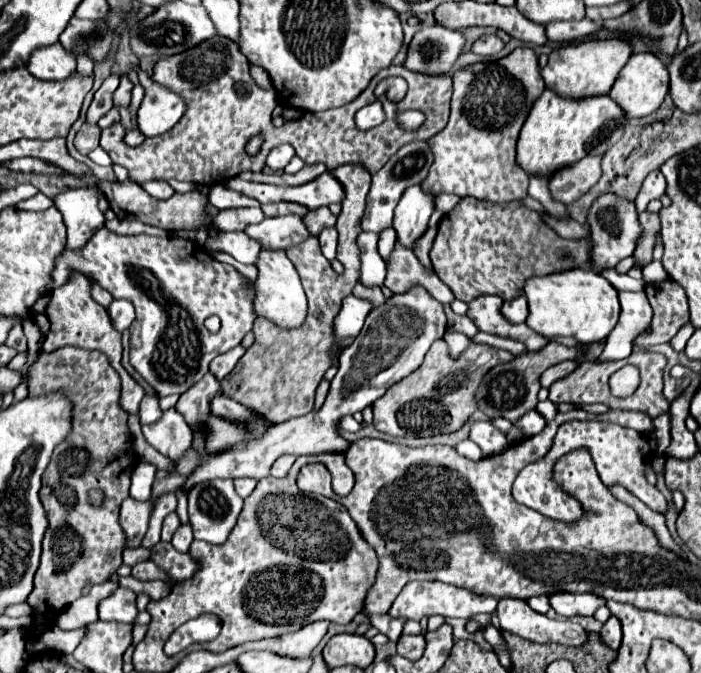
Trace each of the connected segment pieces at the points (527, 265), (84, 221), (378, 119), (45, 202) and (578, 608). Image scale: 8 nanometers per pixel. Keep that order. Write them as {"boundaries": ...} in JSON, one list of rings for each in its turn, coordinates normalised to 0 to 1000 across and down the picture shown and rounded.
{"boundaries":[[[[659,293],[631,325],[613,370],[613,388],[622,409],[628,409],[650,444],[670,450],[685,438],[713,438],[722,447],[745,438],[745,421],[759,409],[785,409],[839,394],[842,367],[842,355],[802,355],[745,299],[702,302]]],[[[137,272],[123,278],[97,281],[80,290],[77,308],[88,316],[97,337],[97,364],[100,370],[117,367],[140,337],[148,337],[148,319],[140,311],[146,284]]],[[[535,150],[516,159],[506,169],[506,181],[514,193],[525,193],[528,189],[536,189],[548,180],[548,165],[544,152]]],[[[54,287],[54,290],[49,290],[49,293],[37,296],[37,299],[23,302],[20,308],[23,308],[23,311],[29,311],[29,314],[63,314],[63,311],[74,308],[74,299],[71,299],[71,293],[66,293],[66,290],[60,290],[60,287]]],[[[790,881],[782,887],[785,902],[802,914],[802,917],[822,917],[822,914],[847,914],[847,908],[862,899],[862,890],[847,884],[847,881],[836,881],[836,884],[825,884],[825,881]]]]}

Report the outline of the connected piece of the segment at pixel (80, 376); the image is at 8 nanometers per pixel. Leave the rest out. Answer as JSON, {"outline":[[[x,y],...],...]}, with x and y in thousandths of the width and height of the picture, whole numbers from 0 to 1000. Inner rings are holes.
{"outline":[[[88,516],[77,525],[60,525],[57,533],[40,551],[40,581],[46,590],[71,584],[71,581],[91,581],[106,596],[106,637],[88,655],[77,673],[68,697],[60,706],[60,727],[57,741],[68,762],[71,783],[63,795],[60,807],[60,834],[49,857],[49,875],[40,887],[40,899],[49,908],[51,926],[40,932],[40,947],[54,949],[68,932],[71,923],[86,914],[106,890],[120,884],[120,872],[143,869],[157,860],[174,840],[174,819],[177,819],[177,795],[168,777],[171,747],[183,738],[188,697],[197,688],[197,676],[191,667],[191,649],[183,637],[183,617],[171,608],[171,560],[160,548],[154,530],[143,522],[123,522],[114,516]],[[143,727],[148,733],[148,744],[134,753],[126,741],[126,730]]]}

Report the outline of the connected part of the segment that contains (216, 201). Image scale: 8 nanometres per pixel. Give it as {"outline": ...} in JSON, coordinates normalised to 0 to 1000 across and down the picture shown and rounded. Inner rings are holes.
{"outline":[[[311,272],[300,278],[300,302],[308,305],[308,311],[328,311],[328,308],[371,308],[371,302],[365,296],[348,293],[331,281],[325,281],[322,275]]]}

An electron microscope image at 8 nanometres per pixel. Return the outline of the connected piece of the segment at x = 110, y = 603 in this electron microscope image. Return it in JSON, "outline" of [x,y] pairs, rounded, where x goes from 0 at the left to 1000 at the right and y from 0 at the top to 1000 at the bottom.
{"outline":[[[168,872],[154,890],[148,890],[140,900],[140,917],[147,923],[167,923],[188,929],[195,914],[194,881],[177,872]]]}

